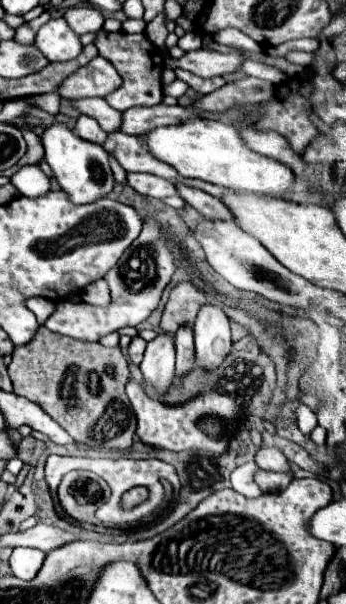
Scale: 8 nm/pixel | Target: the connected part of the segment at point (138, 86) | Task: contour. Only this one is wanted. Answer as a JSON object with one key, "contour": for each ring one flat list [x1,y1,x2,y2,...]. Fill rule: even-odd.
{"contour":[[101,29,95,35,95,47,99,51,101,57,105,57,107,61,111,61,115,65,115,69,119,71,123,85,109,93,105,97,105,101,117,109,117,111,125,111,129,107,135,105,143,105,143,107,151,107,151,105,159,105,163,99,163,83,161,83,161,73,163,73,163,55,161,51,147,39,145,33,137,33,137,35,129,35,129,33,109,33,105,29]]}

